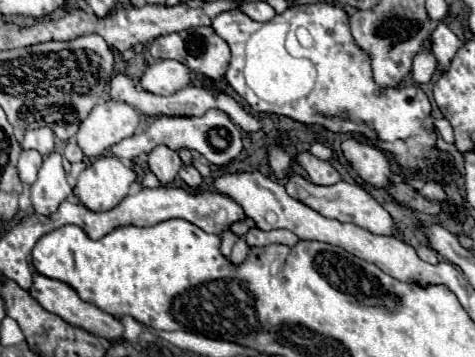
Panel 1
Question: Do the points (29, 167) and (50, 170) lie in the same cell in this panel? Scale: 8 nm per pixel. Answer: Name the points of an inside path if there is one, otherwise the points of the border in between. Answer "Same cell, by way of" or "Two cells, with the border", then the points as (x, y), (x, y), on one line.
Two cells, with the border (29, 188), (37, 180), (39, 169), (41, 169), (41, 165), (43, 164), (44, 156)

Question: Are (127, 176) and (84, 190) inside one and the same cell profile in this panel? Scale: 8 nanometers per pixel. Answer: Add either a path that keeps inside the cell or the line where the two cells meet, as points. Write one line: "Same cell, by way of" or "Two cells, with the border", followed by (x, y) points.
Same cell, by way of (102, 184)

